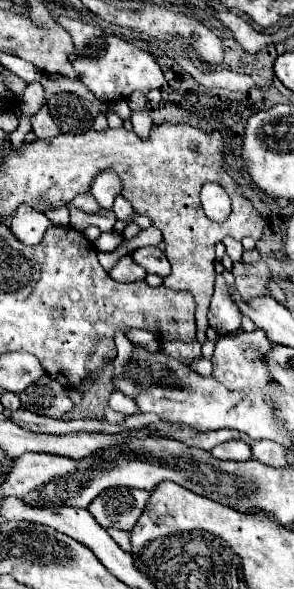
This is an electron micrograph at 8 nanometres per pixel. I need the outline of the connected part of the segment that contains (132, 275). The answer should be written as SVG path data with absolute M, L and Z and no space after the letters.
M123 255L123 257L117 261L117 265L111 269L109 275L111 275L115 281L123 281L123 283L131 283L131 281L139 281L139 279L145 279L145 277L147 277L147 273L145 273L139 265L133 263L131 255Z

